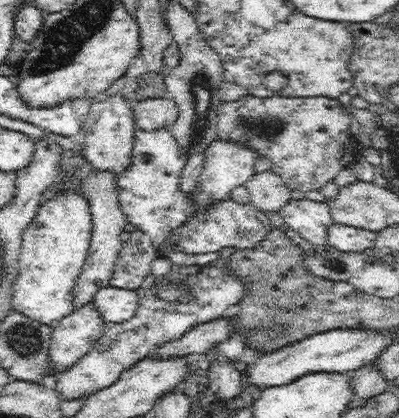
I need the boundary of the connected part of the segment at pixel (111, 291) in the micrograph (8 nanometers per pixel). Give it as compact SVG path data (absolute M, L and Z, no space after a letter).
M108 285L96 292L93 301L105 322L124 322L136 314L138 293Z

